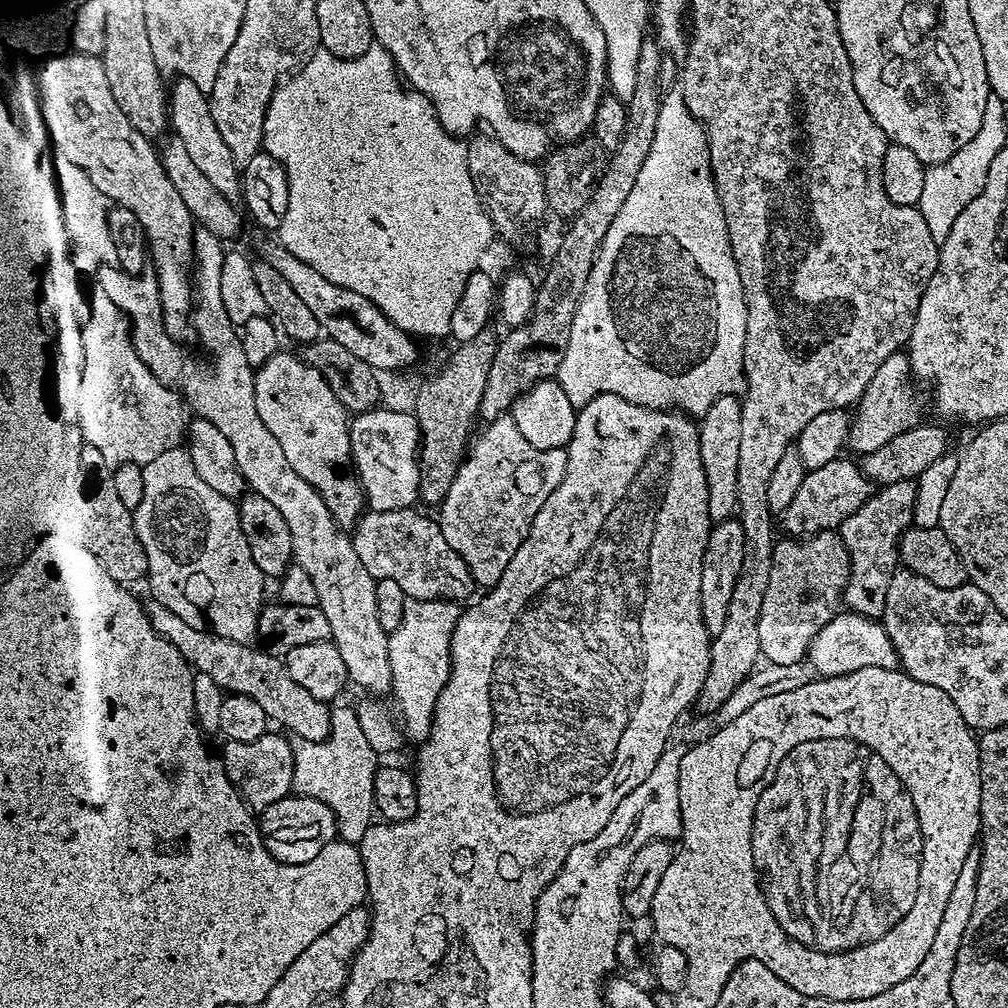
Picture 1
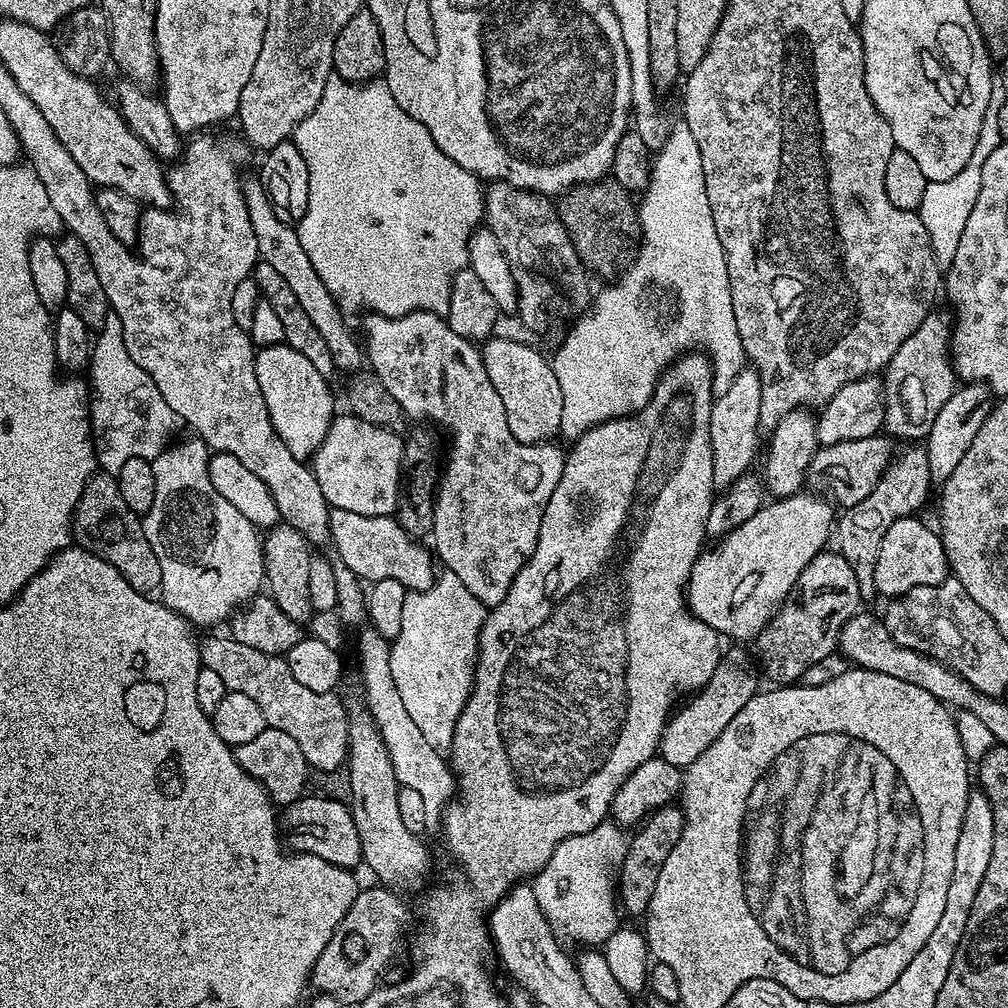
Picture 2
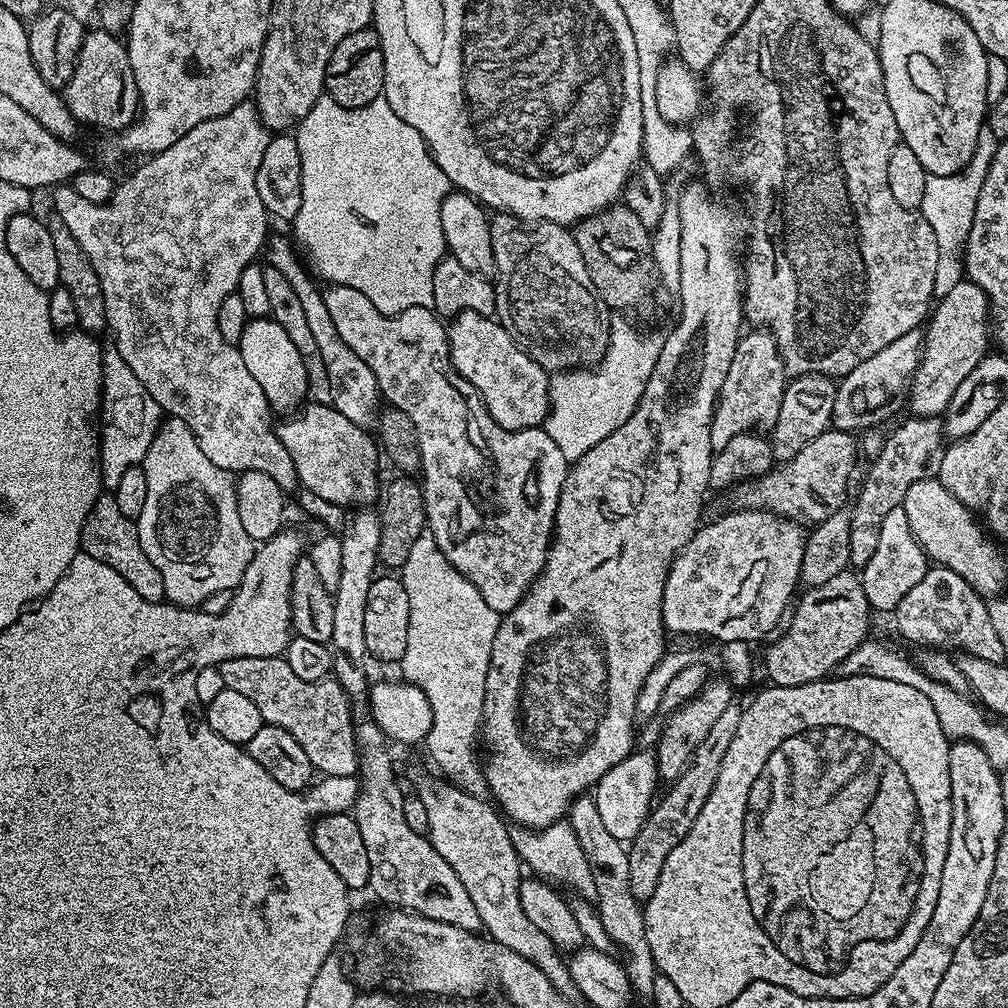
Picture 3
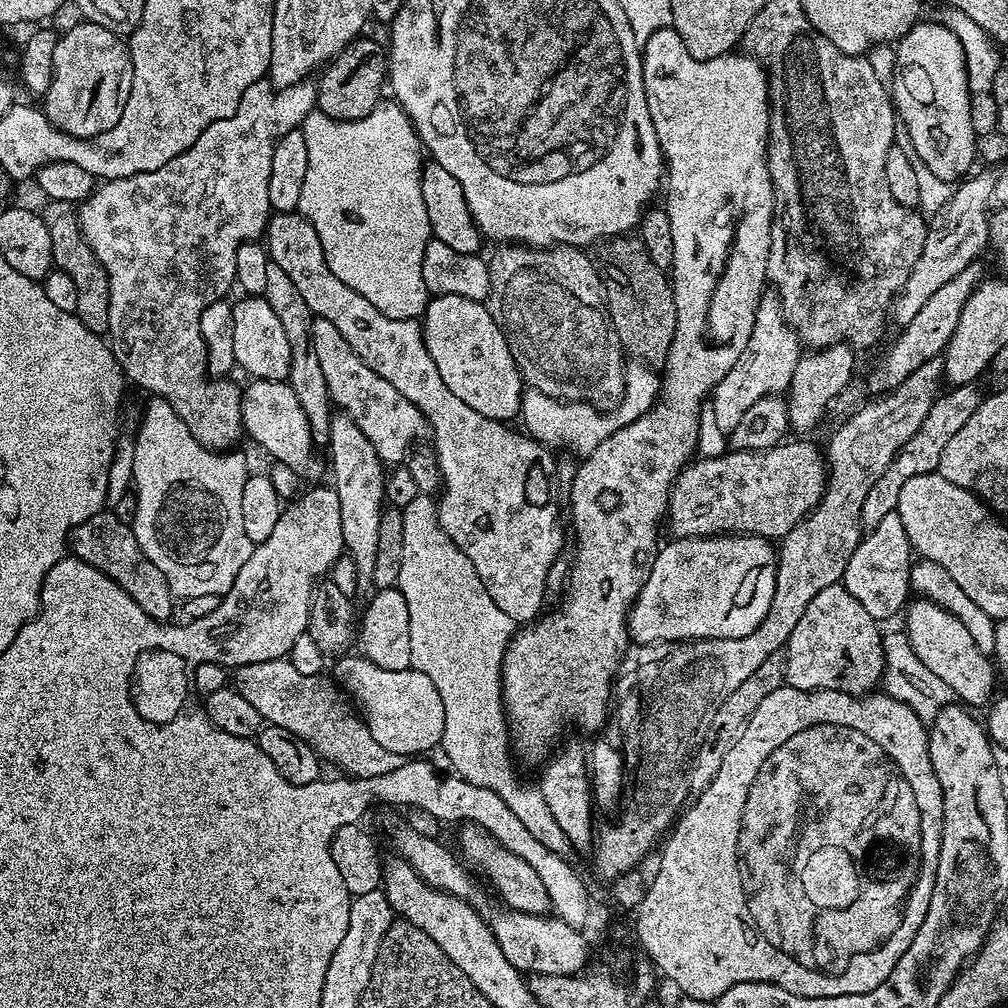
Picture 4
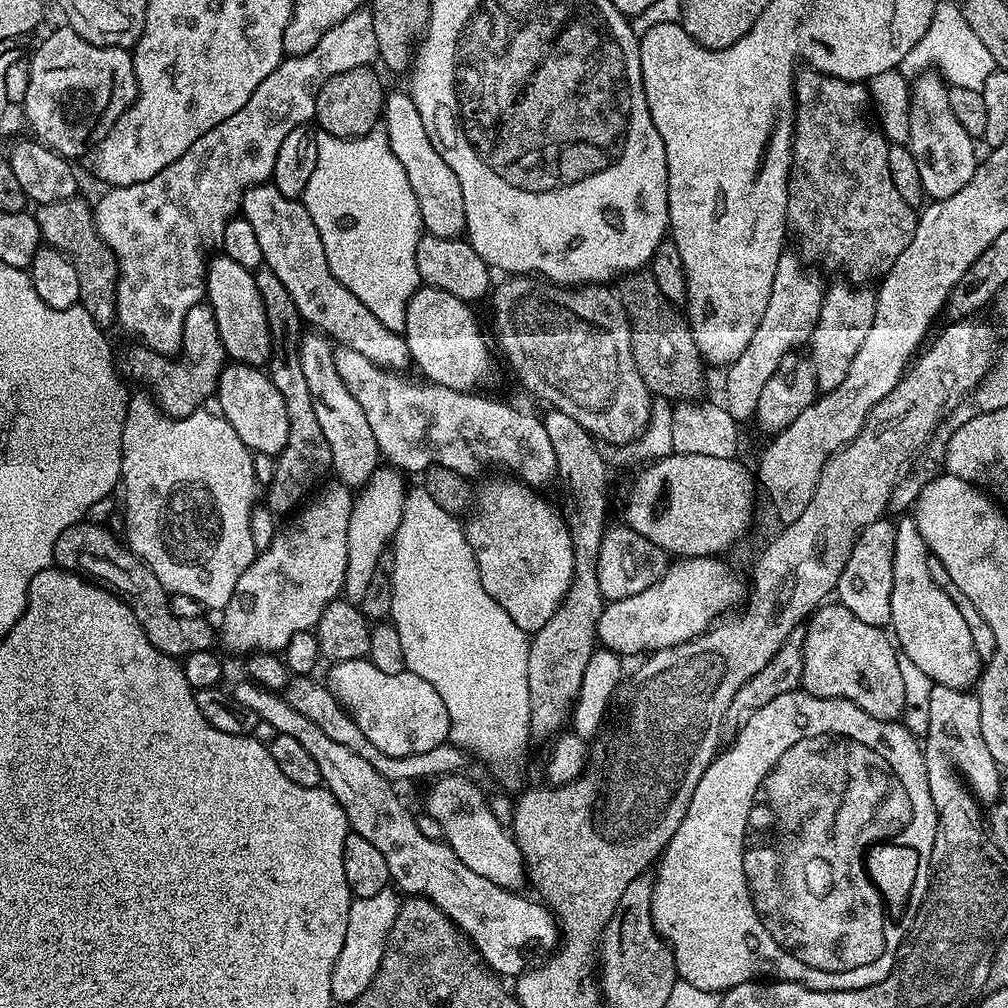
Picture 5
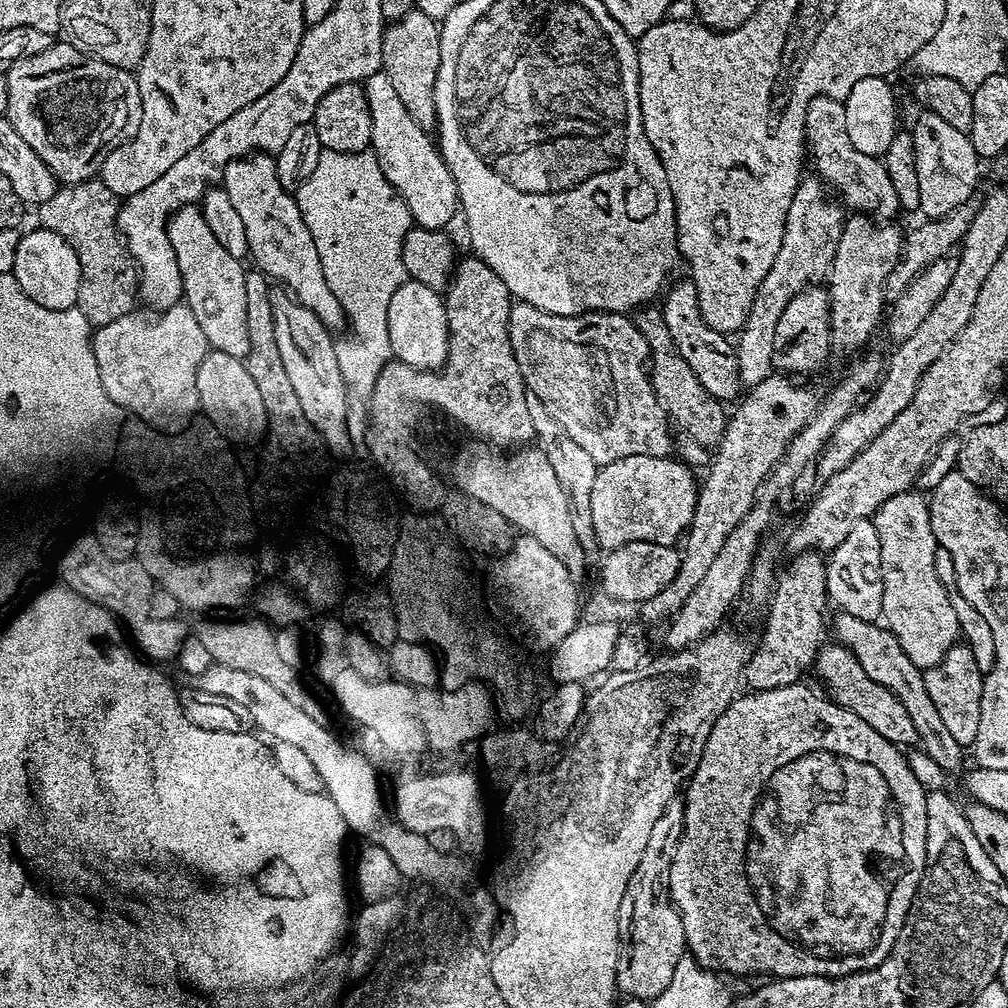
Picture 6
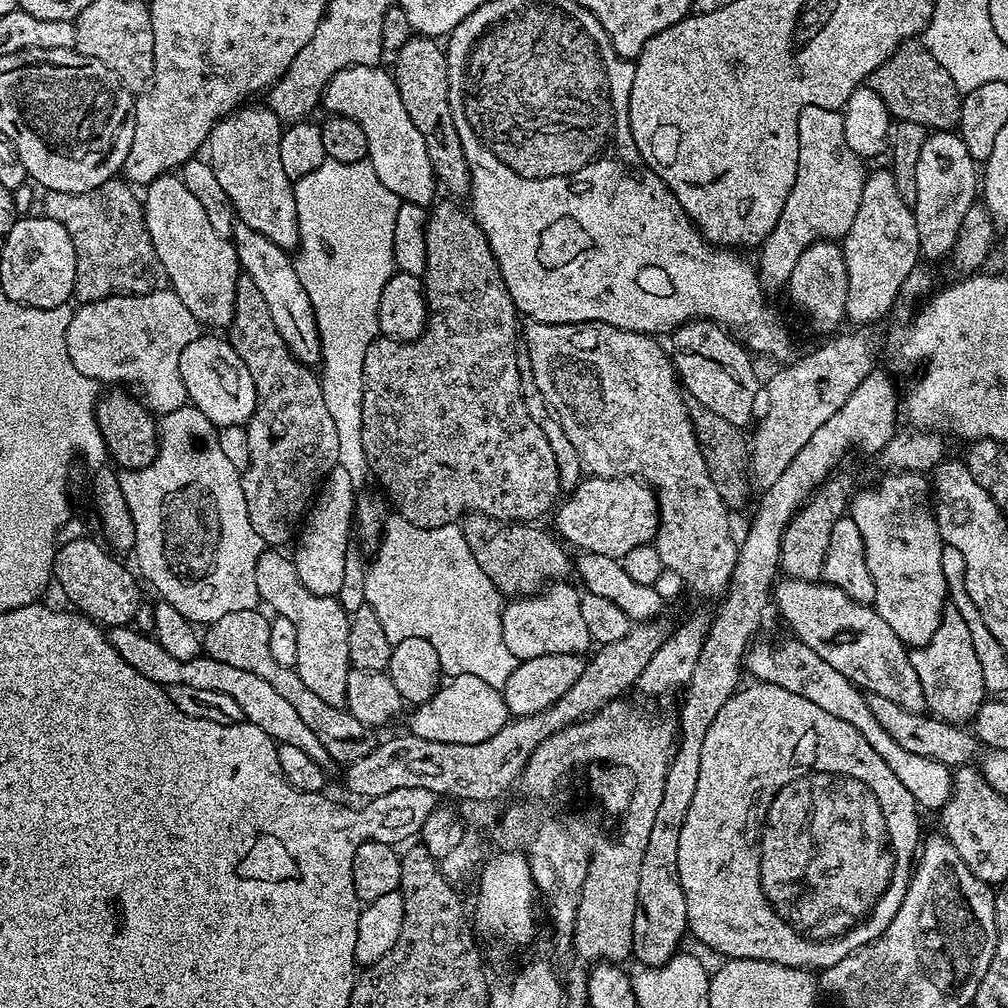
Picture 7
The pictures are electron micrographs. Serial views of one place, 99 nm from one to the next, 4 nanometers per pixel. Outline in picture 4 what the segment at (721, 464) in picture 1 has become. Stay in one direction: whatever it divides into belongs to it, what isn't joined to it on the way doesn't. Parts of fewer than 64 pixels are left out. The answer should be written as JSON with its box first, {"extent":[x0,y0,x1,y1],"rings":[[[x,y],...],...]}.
{"extent":[710,294,801,434],"rings":[[[765,294],[760,299],[758,314],[754,314],[754,330],[750,330],[750,342],[746,342],[746,350],[742,350],[738,362],[730,366],[730,374],[718,382],[710,396],[712,416],[724,434],[732,433],[742,414],[746,414],[754,402],[773,393],[783,393],[787,389],[788,383],[794,378],[794,366],[798,366],[801,355],[800,337],[789,326],[779,299],[775,295]]]}

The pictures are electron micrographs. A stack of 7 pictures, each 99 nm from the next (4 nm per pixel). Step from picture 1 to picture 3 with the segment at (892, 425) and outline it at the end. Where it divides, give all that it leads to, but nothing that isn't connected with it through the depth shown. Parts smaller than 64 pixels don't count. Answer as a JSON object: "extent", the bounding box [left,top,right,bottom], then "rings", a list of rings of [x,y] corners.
{"extent":[906,279,990,417],"rings":[[[962,279],[958,286],[950,290],[950,294],[939,297],[938,303],[931,309],[926,320],[926,327],[923,329],[924,347],[920,357],[920,364],[916,373],[912,376],[912,383],[908,386],[906,397],[907,407],[912,407],[911,415],[917,416],[938,416],[943,417],[948,408],[950,398],[954,398],[954,390],[958,390],[959,384],[964,381],[978,366],[983,356],[989,355],[988,340],[990,344],[990,305],[986,294],[970,279]]]}

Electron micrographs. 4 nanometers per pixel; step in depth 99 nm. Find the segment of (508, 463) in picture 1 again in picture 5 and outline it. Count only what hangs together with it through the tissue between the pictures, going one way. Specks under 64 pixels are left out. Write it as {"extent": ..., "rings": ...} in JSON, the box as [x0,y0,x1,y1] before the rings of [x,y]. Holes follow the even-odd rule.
{"extent":[240,182,574,634],"rings":[[[271,182],[256,184],[244,191],[240,200],[242,215],[254,226],[258,234],[258,246],[262,246],[263,267],[274,270],[282,286],[294,298],[301,321],[327,336],[337,345],[358,350],[367,360],[380,368],[389,369],[397,374],[409,367],[410,357],[403,335],[392,332],[330,270],[326,262],[326,250],[322,250],[322,238],[318,238],[318,226],[300,200],[291,200]],[[515,478],[492,480],[475,493],[474,507],[463,521],[464,536],[478,562],[486,594],[514,618],[523,632],[534,634],[562,602],[574,570],[572,539],[563,515],[543,500],[537,489]]]}

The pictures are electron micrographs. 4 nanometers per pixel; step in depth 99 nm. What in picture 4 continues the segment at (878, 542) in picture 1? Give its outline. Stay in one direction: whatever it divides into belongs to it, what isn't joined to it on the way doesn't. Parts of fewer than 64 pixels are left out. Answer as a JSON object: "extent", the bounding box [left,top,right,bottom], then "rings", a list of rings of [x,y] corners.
{"extent":[860,384,982,530],"rings":[[[957,384],[937,396],[934,406],[930,408],[930,414],[926,414],[926,422],[918,426],[918,434],[914,434],[910,442],[906,442],[906,446],[896,455],[896,461],[884,471],[882,478],[878,478],[870,494],[866,494],[860,519],[861,529],[871,530],[878,526],[878,522],[882,522],[882,518],[886,518],[886,514],[897,511],[898,494],[901,493],[902,486],[908,478],[939,469],[942,450],[946,450],[946,442],[950,442],[950,438],[954,438],[954,434],[958,434],[958,430],[966,426],[970,414],[978,410],[982,399],[982,392],[978,389],[976,384]]]}

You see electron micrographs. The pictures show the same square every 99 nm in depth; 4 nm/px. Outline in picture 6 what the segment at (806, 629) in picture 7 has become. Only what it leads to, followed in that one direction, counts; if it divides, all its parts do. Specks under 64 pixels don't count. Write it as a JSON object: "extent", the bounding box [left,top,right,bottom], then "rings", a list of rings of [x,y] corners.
{"extent":[835,612,966,774],"rings":[[[840,612],[837,617],[835,639],[854,653],[870,678],[889,688],[900,699],[902,706],[906,706],[914,721],[914,730],[922,751],[946,774],[958,771],[964,764],[964,756],[966,760],[965,745],[957,742],[954,734],[946,730],[946,725],[938,715],[938,706],[934,706],[930,694],[926,694],[923,671],[916,668],[910,658],[906,658],[906,650],[902,650],[898,638],[894,638],[894,634],[879,623],[854,618],[845,612]]]}

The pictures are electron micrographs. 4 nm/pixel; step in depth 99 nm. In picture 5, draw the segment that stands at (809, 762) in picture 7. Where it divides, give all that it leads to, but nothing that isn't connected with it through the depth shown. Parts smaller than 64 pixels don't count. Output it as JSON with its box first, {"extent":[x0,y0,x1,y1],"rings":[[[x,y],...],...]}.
{"extent":[654,690,936,994],"rings":[[[803,690],[782,694],[747,717],[735,740],[727,745],[728,749],[725,747],[702,774],[694,798],[690,798],[686,818],[682,818],[678,830],[674,830],[674,838],[670,838],[664,847],[664,854],[654,872],[654,930],[672,947],[677,977],[690,982],[690,986],[698,986],[698,990],[723,994],[739,984],[771,978],[828,992],[824,971],[813,970],[806,966],[806,962],[798,962],[794,954],[770,938],[770,930],[766,930],[758,918],[744,873],[748,815],[762,778],[766,778],[778,758],[782,758],[794,742],[815,736],[845,736],[861,740],[870,746],[870,750],[886,758],[912,804],[908,844],[916,844],[916,852],[920,852],[920,876],[916,876],[918,903],[922,903],[928,892],[936,837],[936,807],[934,798],[930,798],[921,741],[912,736],[903,723],[874,718],[849,700],[818,698]]]}

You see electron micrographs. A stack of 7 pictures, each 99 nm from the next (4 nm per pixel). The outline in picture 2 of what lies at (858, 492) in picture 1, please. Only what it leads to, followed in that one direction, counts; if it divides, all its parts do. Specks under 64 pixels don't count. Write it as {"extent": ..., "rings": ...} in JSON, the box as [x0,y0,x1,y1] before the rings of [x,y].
{"extent":[685,490,834,642],"rings":[[[801,490],[794,496],[765,503],[754,518],[719,537],[713,548],[705,547],[694,562],[685,589],[692,614],[720,635],[736,638],[738,642],[759,636],[796,584],[798,574],[806,570],[818,553],[825,551],[824,543],[834,532],[832,508],[831,499]]]}

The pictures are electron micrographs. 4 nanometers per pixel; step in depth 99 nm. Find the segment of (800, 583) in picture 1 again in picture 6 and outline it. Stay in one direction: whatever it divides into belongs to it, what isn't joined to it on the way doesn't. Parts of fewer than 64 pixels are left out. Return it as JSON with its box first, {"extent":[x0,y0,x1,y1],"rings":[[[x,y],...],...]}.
{"extent":[814,642,918,746],"rings":[[[828,642],[821,647],[820,653],[816,656],[814,672],[824,679],[827,695],[841,704],[846,710],[858,714],[866,726],[874,726],[882,738],[889,740],[891,744],[905,746],[904,744],[915,745],[918,737],[914,730],[914,721],[910,718],[906,706],[886,686],[879,684],[866,674],[858,658],[842,643]]]}

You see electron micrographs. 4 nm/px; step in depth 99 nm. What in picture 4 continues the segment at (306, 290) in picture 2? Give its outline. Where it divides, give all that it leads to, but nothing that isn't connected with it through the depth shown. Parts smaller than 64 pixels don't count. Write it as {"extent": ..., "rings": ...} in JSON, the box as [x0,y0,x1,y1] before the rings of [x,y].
{"extent":[310,316,429,466],"rings":[[[321,316],[315,317],[310,338],[314,354],[318,354],[318,366],[322,366],[322,374],[326,377],[329,400],[343,415],[350,417],[362,434],[366,434],[366,439],[370,441],[370,446],[374,446],[381,462],[388,466],[403,465],[413,451],[412,443],[423,432],[425,435],[429,431],[428,421],[418,406],[402,398],[402,394],[398,394],[398,390],[394,390],[386,378],[378,378],[378,374],[366,366],[366,362],[362,362],[362,358],[350,350],[350,342],[342,338],[334,322]]]}

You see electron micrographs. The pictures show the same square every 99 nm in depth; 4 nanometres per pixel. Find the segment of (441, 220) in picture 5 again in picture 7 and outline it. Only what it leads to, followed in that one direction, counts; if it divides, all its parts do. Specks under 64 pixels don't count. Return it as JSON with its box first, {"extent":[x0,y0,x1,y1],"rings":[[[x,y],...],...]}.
{"extent":[322,64,438,206],"rings":[[[351,64],[346,70],[334,74],[334,78],[324,87],[322,104],[329,108],[327,111],[331,115],[345,116],[362,126],[362,134],[366,134],[368,147],[367,161],[374,166],[374,174],[378,174],[378,182],[382,182],[386,190],[393,192],[405,204],[428,206],[437,199],[438,181],[430,166],[430,154],[426,154],[426,142],[422,142],[418,126],[410,122],[410,114],[406,114],[406,106],[402,106],[402,94],[398,94],[396,77],[389,69],[387,72],[384,66]]]}

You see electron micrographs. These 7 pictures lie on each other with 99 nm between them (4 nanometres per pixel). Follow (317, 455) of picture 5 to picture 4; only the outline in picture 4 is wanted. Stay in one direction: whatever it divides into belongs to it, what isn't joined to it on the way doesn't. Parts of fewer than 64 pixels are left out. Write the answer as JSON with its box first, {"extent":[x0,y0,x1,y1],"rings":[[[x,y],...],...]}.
{"extent":[263,262,334,437],"rings":[[[271,262],[266,266],[266,290],[263,297],[266,302],[270,302],[270,310],[274,310],[278,322],[282,322],[282,330],[286,330],[286,342],[290,342],[292,361],[286,382],[298,396],[298,406],[302,406],[302,410],[310,422],[313,437],[323,437],[327,433],[328,423],[334,415],[334,406],[328,398],[326,377],[322,374],[322,366],[318,366],[318,354],[314,354],[312,349],[310,329],[312,329],[314,317],[309,312],[302,294],[298,294],[298,286],[294,286],[294,282],[290,282],[286,270],[282,270],[282,266]]]}

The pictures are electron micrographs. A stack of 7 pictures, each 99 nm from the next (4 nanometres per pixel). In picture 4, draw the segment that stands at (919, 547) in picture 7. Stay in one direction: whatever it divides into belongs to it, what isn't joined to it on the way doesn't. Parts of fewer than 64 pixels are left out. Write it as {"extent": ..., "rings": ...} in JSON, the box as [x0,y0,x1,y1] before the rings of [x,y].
{"extent":[906,599,998,709],"rings":[[[913,599],[907,605],[907,616],[906,633],[918,658],[938,678],[942,678],[950,686],[959,701],[973,709],[980,707],[983,709],[997,691],[995,688],[998,672],[989,653],[978,650],[970,630],[966,630],[966,626],[962,626],[962,622],[954,618],[954,614],[950,614],[945,608],[935,604],[933,600]]]}

